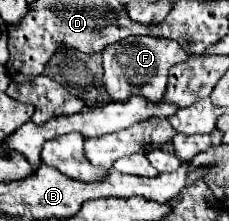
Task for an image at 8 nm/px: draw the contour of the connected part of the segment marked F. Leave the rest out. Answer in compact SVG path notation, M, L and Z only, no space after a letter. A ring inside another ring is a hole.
M159 37L123 39L119 43L113 43L111 47L105 47L101 53L103 53L103 69L105 69L103 85L113 101L127 101L133 95L145 97L147 101L153 103L161 101L163 91L167 89L169 67L187 59L179 43L171 39L159 39Z

